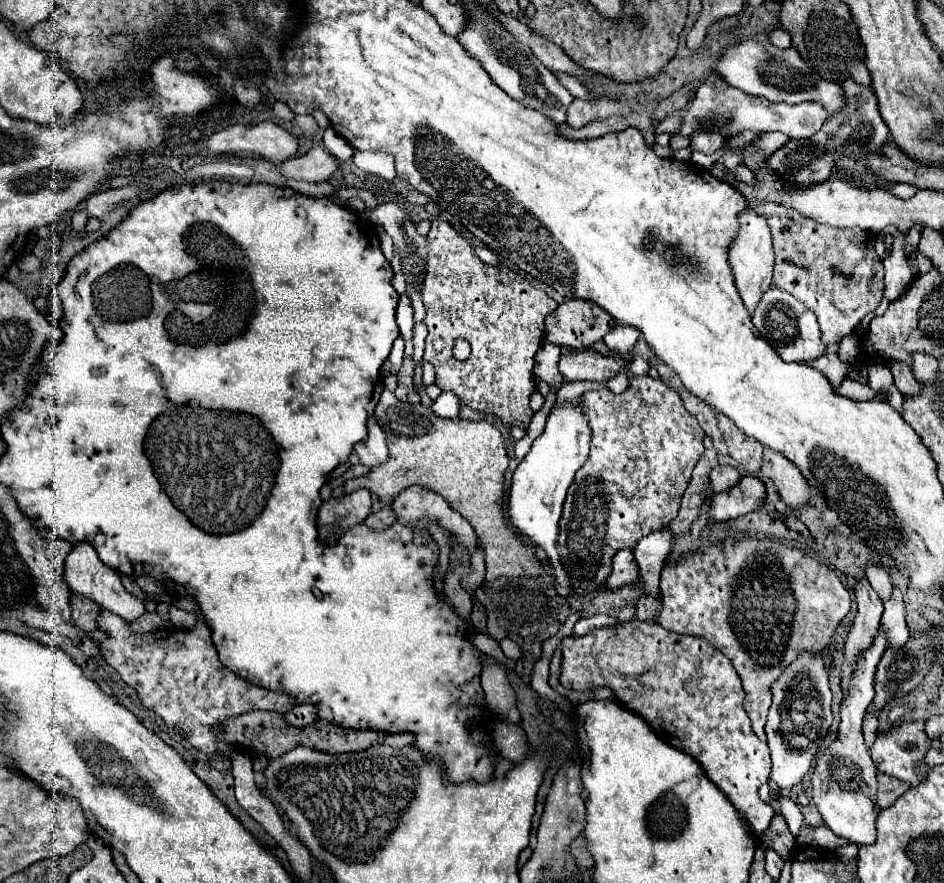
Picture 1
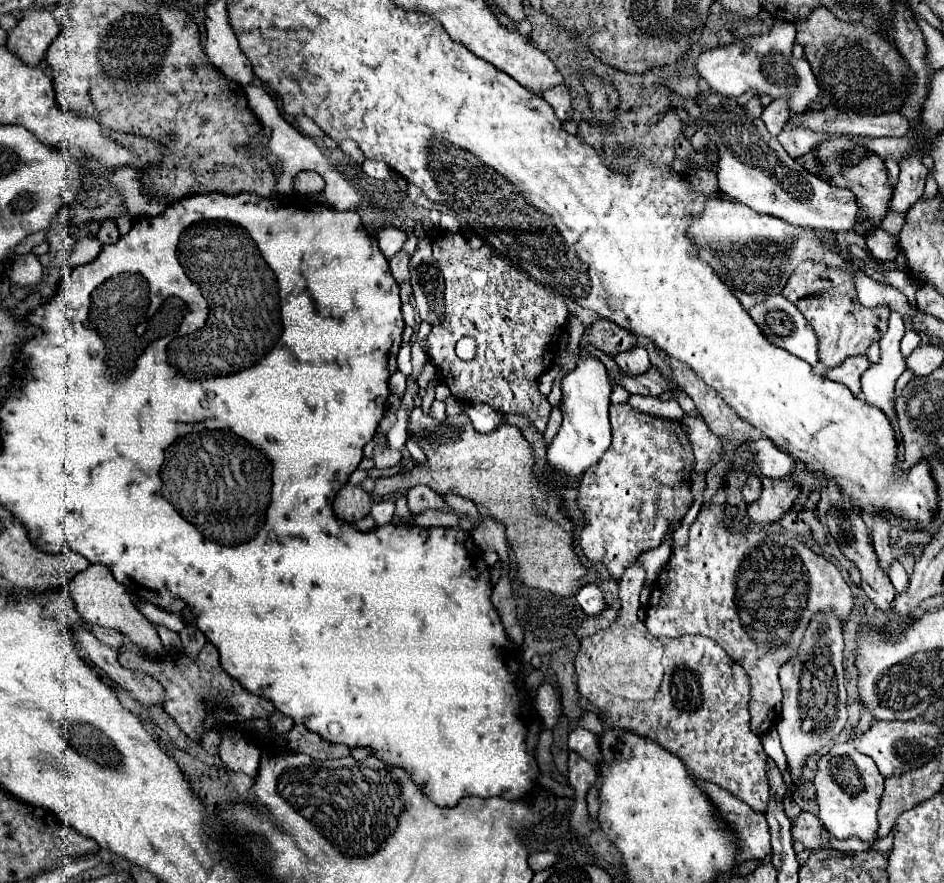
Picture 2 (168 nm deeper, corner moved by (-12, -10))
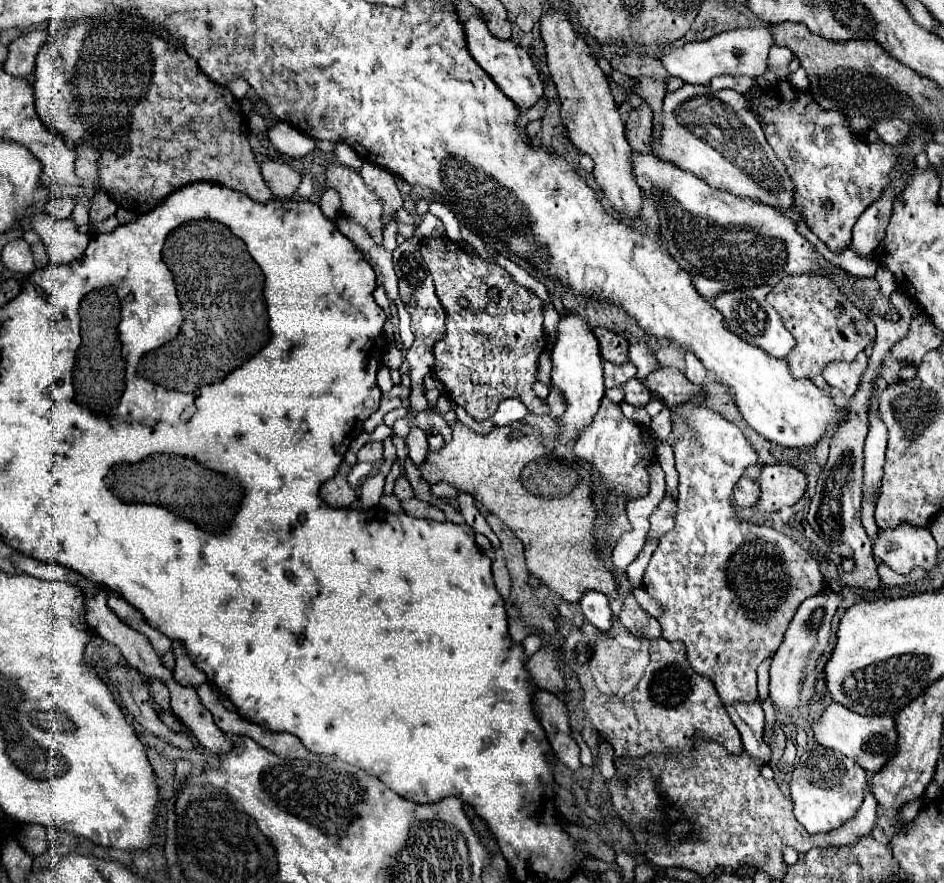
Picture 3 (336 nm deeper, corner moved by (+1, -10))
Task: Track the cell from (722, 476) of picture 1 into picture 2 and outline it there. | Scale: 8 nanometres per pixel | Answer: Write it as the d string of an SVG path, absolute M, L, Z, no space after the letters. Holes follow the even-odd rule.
M749 476L747 482L745 482L745 486L741 488L741 494L743 494L743 498L745 498L747 504L755 502L759 498L759 494L761 494L761 480L757 476Z

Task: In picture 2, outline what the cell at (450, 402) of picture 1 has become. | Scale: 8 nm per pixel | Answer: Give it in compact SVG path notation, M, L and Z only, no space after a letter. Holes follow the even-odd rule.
M475 402L465 404L463 412L469 416L473 428L479 432L491 432L501 424L501 414L489 408L487 404L475 404Z

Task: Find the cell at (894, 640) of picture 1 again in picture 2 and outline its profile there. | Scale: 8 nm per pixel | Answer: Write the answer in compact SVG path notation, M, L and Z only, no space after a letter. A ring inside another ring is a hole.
M895 560L893 562L893 566L891 566L891 570L889 570L889 580L891 580L891 584L895 586L895 590L897 590L897 594L903 594L903 590L907 590L907 582L909 582L909 576L907 576L907 572L903 570L903 566Z

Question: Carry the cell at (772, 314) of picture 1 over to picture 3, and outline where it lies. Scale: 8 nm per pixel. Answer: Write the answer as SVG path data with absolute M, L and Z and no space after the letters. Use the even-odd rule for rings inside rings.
M762 284L762 286L754 286L754 288L742 288L742 290L718 294L718 298L712 298L710 302L714 304L714 308L718 308L722 312L726 328L730 328L734 334L744 338L748 344L762 348L766 354L770 354L774 358L786 358L788 352L794 348L794 338L784 328L780 314L766 302L766 296L770 290L772 288L768 284Z

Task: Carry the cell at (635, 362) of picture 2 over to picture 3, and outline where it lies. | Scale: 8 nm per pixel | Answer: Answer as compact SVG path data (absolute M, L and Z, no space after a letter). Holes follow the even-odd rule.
M604 362L604 384L606 384L606 388L618 388L634 376L636 376L636 366L632 362L628 362L628 364Z

